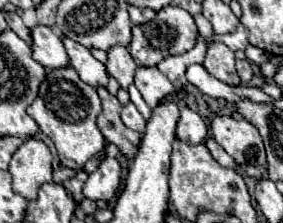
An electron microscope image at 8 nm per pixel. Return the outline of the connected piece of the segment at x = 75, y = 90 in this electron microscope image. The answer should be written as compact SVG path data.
M72 67L48 71L46 79L40 85L36 101L28 107L28 115L38 123L40 131L54 141L60 163L70 169L82 169L88 159L104 149L106 141L96 125L96 117L100 115L100 111L102 105L96 89L86 85Z

